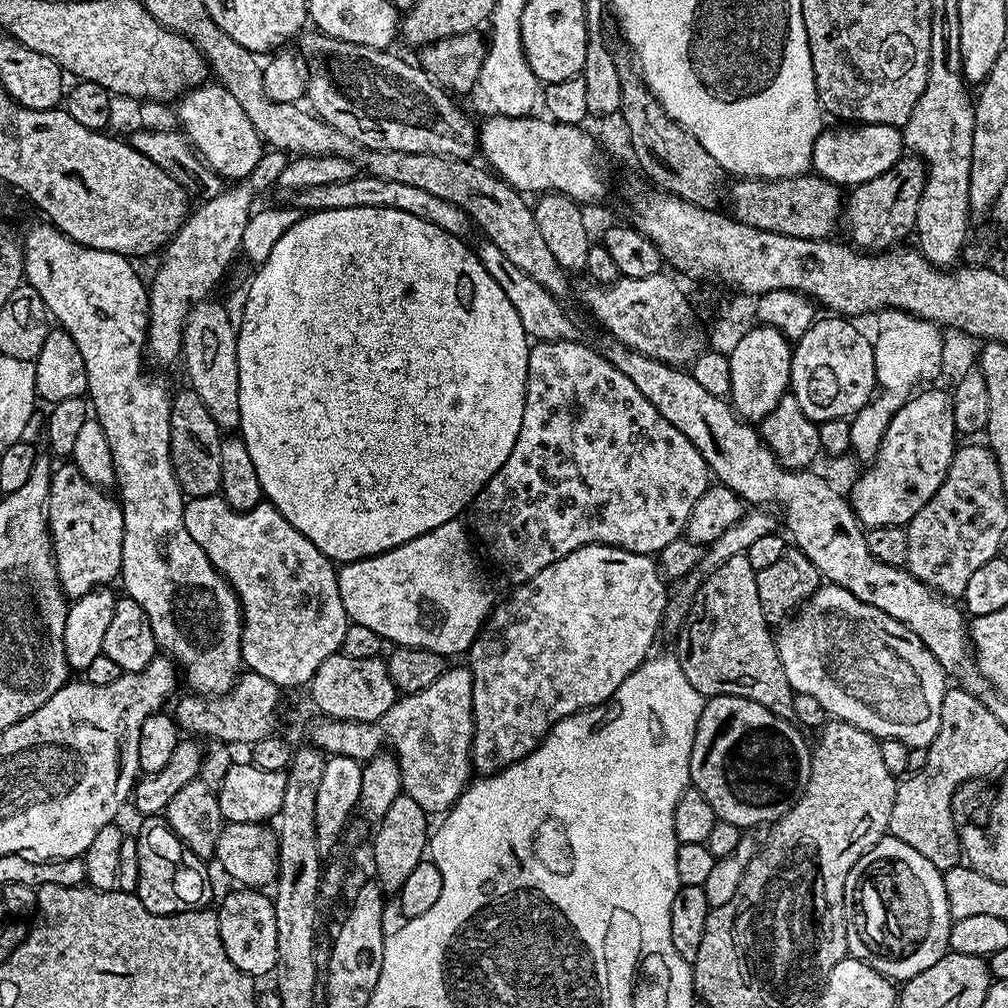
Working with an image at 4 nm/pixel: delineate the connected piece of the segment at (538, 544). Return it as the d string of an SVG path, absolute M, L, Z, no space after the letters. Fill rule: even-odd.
M579 339L566 340L542 340L531 345L528 353L528 392L524 396L524 413L522 414L522 426L518 430L518 438L514 442L514 450L506 458L506 462L493 474L484 485L475 500L470 505L472 512L471 531L475 539L488 547L490 555L496 559L496 564L513 580L513 585L525 584L534 574L546 570L554 562L566 558L574 550L591 544L613 544L615 548L625 548L631 552L643 552L645 554L658 554L666 542L674 542L674 538L685 535L690 510L694 510L694 502L702 498L702 494L710 486L710 469L708 463L702 458L700 451L695 448L690 438L682 434L618 370L609 360L600 355L595 347L587 348L579 344Z

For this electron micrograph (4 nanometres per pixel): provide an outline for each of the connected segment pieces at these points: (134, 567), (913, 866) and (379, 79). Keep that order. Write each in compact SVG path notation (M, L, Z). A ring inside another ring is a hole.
M51 222L43 223L44 224L34 225L25 236L22 236L24 280L32 284L34 290L38 290L42 302L48 308L51 319L55 321L55 323L57 320L57 322L60 323L57 325L59 325L63 331L68 332L70 338L74 338L78 350L82 354L82 362L86 366L86 378L88 379L86 396L90 401L90 408L94 413L95 419L99 420L102 430L106 434L106 442L110 444L112 461L116 467L116 484L118 485L118 489L120 488L120 492L118 491L118 500L124 510L124 541L122 542L122 566L120 567L120 576L122 577L122 581L124 580L123 591L131 600L138 602L138 606L142 606L142 610L146 610L146 618L150 618L150 626L154 630L154 638L156 639L157 645L182 669L183 679L185 676L185 678L188 679L189 686L192 687L189 689L191 689L193 693L201 696L222 696L225 692L230 692L235 688L237 680L239 680L242 675L240 639L242 638L242 630L244 629L244 618L240 610L240 600L236 597L232 587L229 586L227 580L217 572L214 565L210 562L210 558L206 558L202 546L198 546L198 542L194 542L194 538L190 538L190 530L186 530L186 522L184 521L186 497L184 493L180 491L180 487L176 481L176 475L172 469L172 459L170 458L170 396L169 393L164 393L162 385L155 384L150 377L144 376L146 335L148 333L148 289L145 281L140 281L139 274L132 269L133 261L129 259L129 257L118 254L117 252L87 248L58 231Z
M885 834L870 851L866 854L862 854L862 858L858 858L858 862L854 862L854 866L846 878L846 886L844 887L844 913L846 914L848 955L854 957L856 960L866 962L874 970L878 970L883 976L887 976L888 979L893 982L907 982L913 980L915 976L922 974L922 970L930 970L930 966L934 966L934 962L941 960L945 952L949 951L948 939L950 938L953 919L948 909L946 886L944 885L944 872L936 868L934 862L930 858L922 858L922 854L918 854L918 850L914 850L912 843L907 840L899 840L890 834Z
M315 30L305 31L301 35L299 42L299 53L303 56L308 65L306 98L307 100L309 99L312 104L310 105L311 109L321 120L326 121L328 125L335 126L340 133L346 134L346 136L355 141L359 147L367 151L376 152L434 153L439 156L458 158L459 160L472 160L475 155L477 155L479 149L479 133L475 123L472 124L467 116L454 104L452 100L454 98L445 90L444 86L437 84L419 65L415 63L412 63L412 65L406 62L404 59L394 55L393 51L360 46L352 42L342 42L340 39L330 38L328 35Z

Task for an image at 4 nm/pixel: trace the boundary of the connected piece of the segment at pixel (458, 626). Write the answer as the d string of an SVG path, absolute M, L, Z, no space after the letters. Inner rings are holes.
M459 519L448 520L389 552L345 563L338 575L349 621L370 626L392 646L425 648L445 658L467 653L480 635L494 599L480 581L469 529L460 523Z

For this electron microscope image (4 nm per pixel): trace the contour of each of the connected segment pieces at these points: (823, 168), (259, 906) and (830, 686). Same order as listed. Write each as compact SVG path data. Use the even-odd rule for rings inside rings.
M856 124L836 126L833 132L821 131L812 152L812 168L815 175L823 176L832 184L855 186L865 184L878 174L890 170L905 155L904 133L894 126L885 124Z
M243 886L235 889L218 907L222 946L226 946L226 958L238 966L247 976L261 978L275 973L278 962L278 918L271 895L255 888ZM268 895L268 896L264 896Z
M824 582L810 599L800 605L795 615L780 630L781 632L778 632L776 636L776 649L782 662L782 670L786 670L786 678L790 682L793 692L810 694L810 698L816 698L821 703L829 717L858 726L858 730L868 732L880 740L900 740L903 744L907 744L909 749L927 748L934 742L942 718L942 698L946 691L946 683L944 684L946 673L944 667L934 658L934 654L930 654L930 650L922 642L922 638L918 638L918 634L914 634L914 630L910 630L905 624L898 622L898 618L890 618L890 614L878 610L878 606L870 606L866 602L862 602L862 598L854 598L854 594L850 594L850 590L846 590L842 586Z

